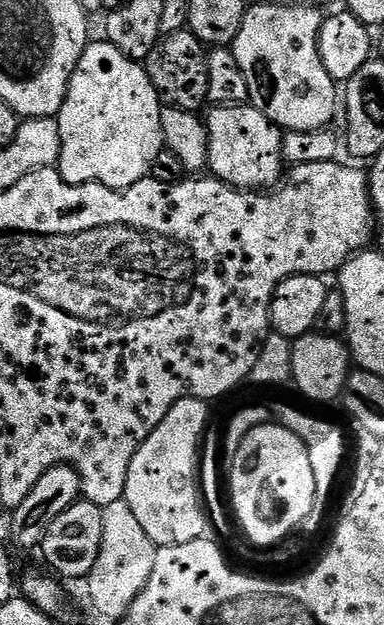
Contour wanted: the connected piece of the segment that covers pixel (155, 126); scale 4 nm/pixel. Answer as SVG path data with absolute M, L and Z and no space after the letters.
M92 41L73 72L65 104L57 115L61 128L61 156L57 163L59 175L71 186L96 182L98 186L108 186L111 190L127 190L143 181L151 173L153 160L157 160L165 148L161 132L162 111L163 106L146 69L132 58L126 58L112 42Z

